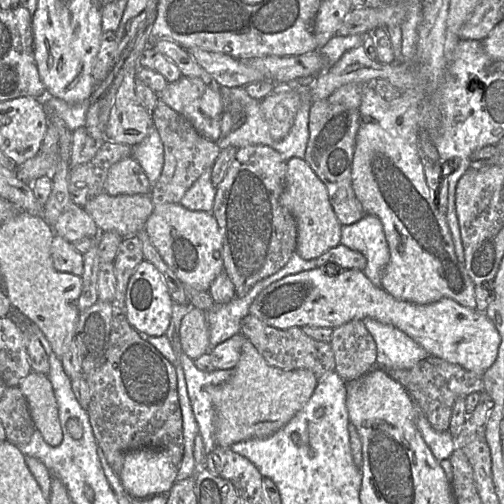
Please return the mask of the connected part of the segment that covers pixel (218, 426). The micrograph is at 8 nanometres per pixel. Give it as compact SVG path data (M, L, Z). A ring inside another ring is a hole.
M246 339L229 380L213 388L216 446L231 447L237 442L266 438L276 433L303 409L317 383L317 378L309 370L288 371L268 365L253 343Z

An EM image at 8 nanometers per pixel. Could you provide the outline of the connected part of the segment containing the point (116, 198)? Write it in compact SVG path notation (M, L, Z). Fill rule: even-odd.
M103 192L85 206L100 231L114 231L122 238L137 235L146 227L154 205L151 194L110 195Z

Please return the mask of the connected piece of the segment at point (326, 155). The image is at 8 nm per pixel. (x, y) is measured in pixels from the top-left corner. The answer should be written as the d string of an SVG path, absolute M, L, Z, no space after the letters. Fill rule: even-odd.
M328 99L313 101L311 104L309 139L304 160L326 186L330 203L342 225L353 224L367 215L352 186L352 163L359 126L358 109L332 104Z

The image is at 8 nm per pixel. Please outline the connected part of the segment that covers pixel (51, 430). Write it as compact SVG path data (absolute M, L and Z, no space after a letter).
M32 370L18 388L27 400L35 428L49 445L59 445L63 434L51 381L46 375Z

